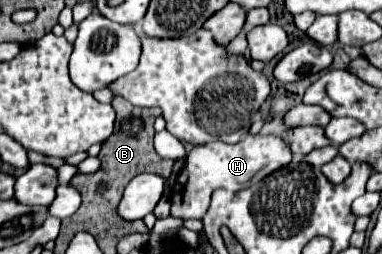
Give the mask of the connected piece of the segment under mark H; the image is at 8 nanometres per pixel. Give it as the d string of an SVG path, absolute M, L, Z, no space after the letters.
M247 135L235 145L227 145L221 141L195 145L187 155L187 167L179 173L173 187L171 215L181 219L203 219L211 201L211 193L215 189L223 187L227 191L241 191L289 163L291 149L281 135Z

